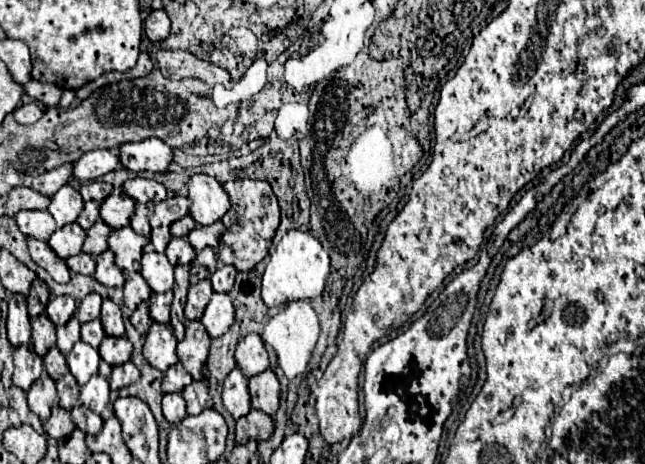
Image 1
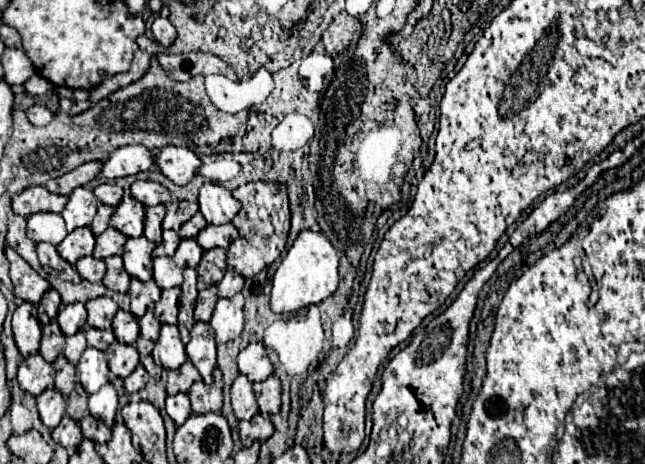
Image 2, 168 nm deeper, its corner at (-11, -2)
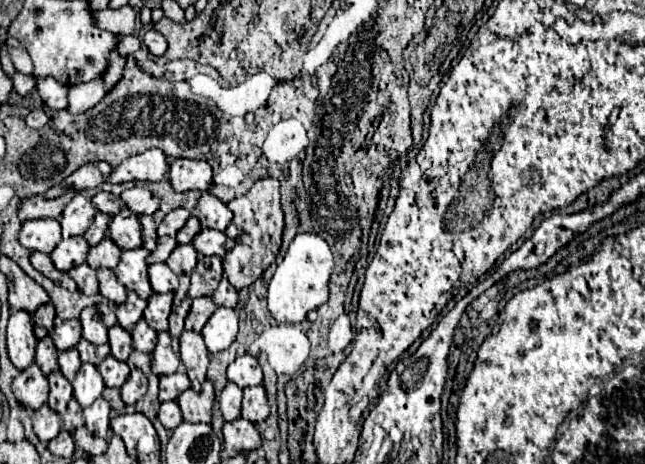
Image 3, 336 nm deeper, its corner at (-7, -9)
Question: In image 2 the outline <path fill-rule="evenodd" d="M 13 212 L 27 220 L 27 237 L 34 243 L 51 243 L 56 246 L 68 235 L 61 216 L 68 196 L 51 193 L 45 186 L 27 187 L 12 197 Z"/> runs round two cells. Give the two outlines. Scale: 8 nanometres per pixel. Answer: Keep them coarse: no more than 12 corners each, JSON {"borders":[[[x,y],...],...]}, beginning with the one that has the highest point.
{"borders":[[[45,186],[27,187],[12,197],[13,212],[60,213],[68,196]],[[34,213],[27,237],[56,246],[68,235],[60,213]]]}

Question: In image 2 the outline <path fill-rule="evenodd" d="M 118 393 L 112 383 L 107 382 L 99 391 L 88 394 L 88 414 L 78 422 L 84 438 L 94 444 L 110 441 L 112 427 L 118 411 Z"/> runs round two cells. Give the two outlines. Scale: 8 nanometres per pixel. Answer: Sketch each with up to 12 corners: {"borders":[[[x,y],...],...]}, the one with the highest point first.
{"borders":[[[107,382],[88,394],[88,414],[112,428],[118,393]],[[91,414],[78,423],[84,438],[107,443],[112,428]]]}

